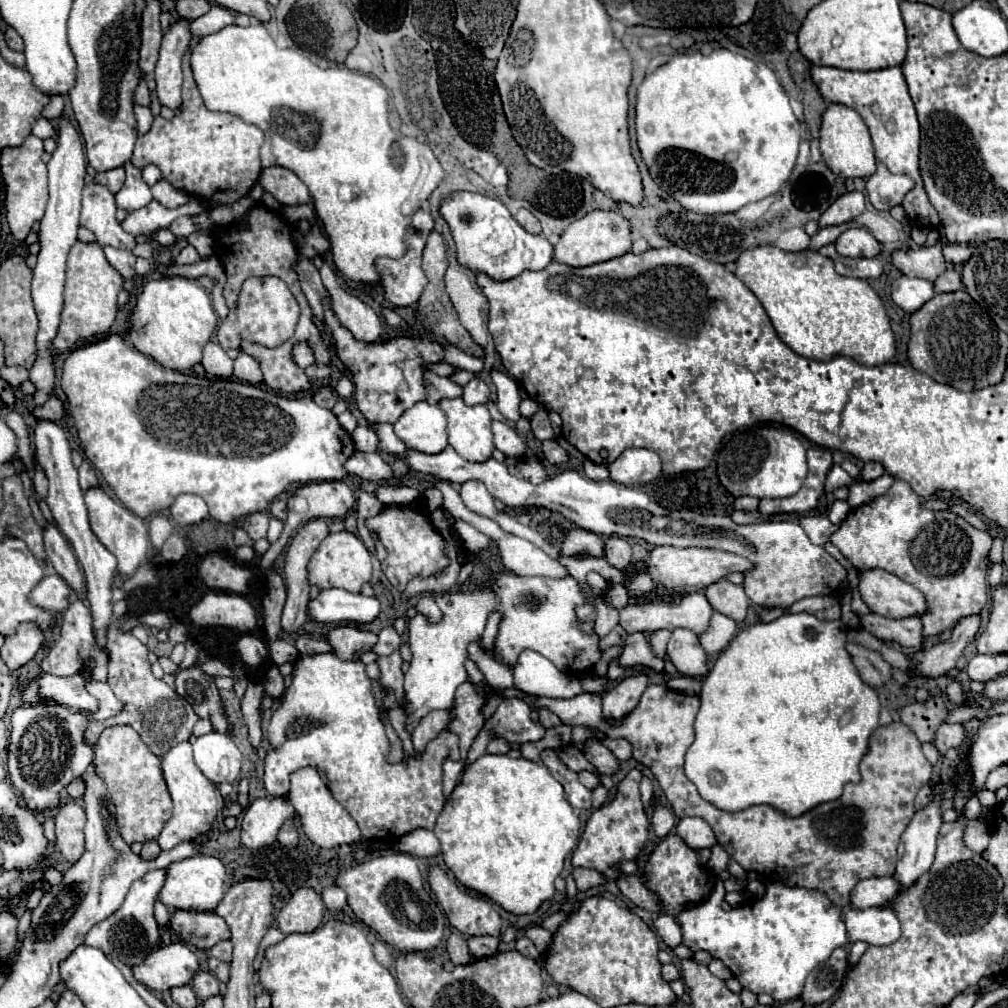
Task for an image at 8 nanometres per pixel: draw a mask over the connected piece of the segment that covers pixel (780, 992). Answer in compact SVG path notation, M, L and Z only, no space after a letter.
M716 878L709 902L681 914L683 944L693 952L709 952L731 968L731 974L743 988L755 994L767 992L775 1002L799 998L807 974L825 962L835 948L847 942L841 906L819 890L789 888L781 882L773 882L761 900L749 900L727 912L721 907L725 894L723 882Z

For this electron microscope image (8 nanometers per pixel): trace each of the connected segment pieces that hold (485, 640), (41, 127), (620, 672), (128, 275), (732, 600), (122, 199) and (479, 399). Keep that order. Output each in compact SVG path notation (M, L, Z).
M491 614L491 616L489 616L487 626L485 626L485 632L483 632L483 638L481 638L483 650L491 650L491 648L493 648L493 640L495 640L495 634L497 634L497 624L499 624L499 620L501 620L499 614Z
M39 118L39 120L33 124L31 134L33 134L33 136L37 136L37 138L41 138L41 140L45 140L47 138L54 137L56 135L56 130L53 128L53 124L51 124L49 120Z
M615 658L615 660L611 660L611 662L609 662L607 678L609 678L609 680L613 680L613 682L617 682L617 680L625 678L625 672L627 672L627 668L623 668L623 666L619 664L619 658Z
M103 248L105 250L105 256L107 256L107 262L125 278L125 280L131 280L135 278L135 256L127 250L117 250L117 248Z
M719 580L705 588L707 600L713 606L713 610L733 618L735 622L741 622L749 608L749 598L743 590L743 586L735 586L729 580Z
M127 162L123 168L125 168L127 178L121 190L115 194L115 202L117 202L117 208L125 212L133 212L147 206L153 200L153 196L151 196L149 186L141 178L141 172L131 162Z
M475 376L469 384L463 386L463 400L465 404L487 404L489 400L489 386L479 378Z

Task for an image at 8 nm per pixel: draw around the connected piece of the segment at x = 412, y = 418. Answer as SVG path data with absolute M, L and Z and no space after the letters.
M417 402L393 424L395 434L411 450L437 454L447 446L447 416L439 406Z

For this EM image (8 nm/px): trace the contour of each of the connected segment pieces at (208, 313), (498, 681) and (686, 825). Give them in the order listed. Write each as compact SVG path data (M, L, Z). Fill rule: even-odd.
M183 276L147 282L131 314L131 322L133 346L171 370L189 370L199 364L203 348L213 338L219 324L209 294Z
M477 642L469 644L469 656L471 656L471 660L477 664L477 668L483 672L487 684L489 684L493 690L505 690L505 688L511 686L511 684L509 684L509 682L511 682L509 676L513 676L511 670L509 670L507 666L501 666L493 656L485 654Z
M697 816L681 818L677 824L677 834L693 850L711 848L713 844L717 844L717 838L715 838L715 832L711 830L711 826L703 818L697 818Z

